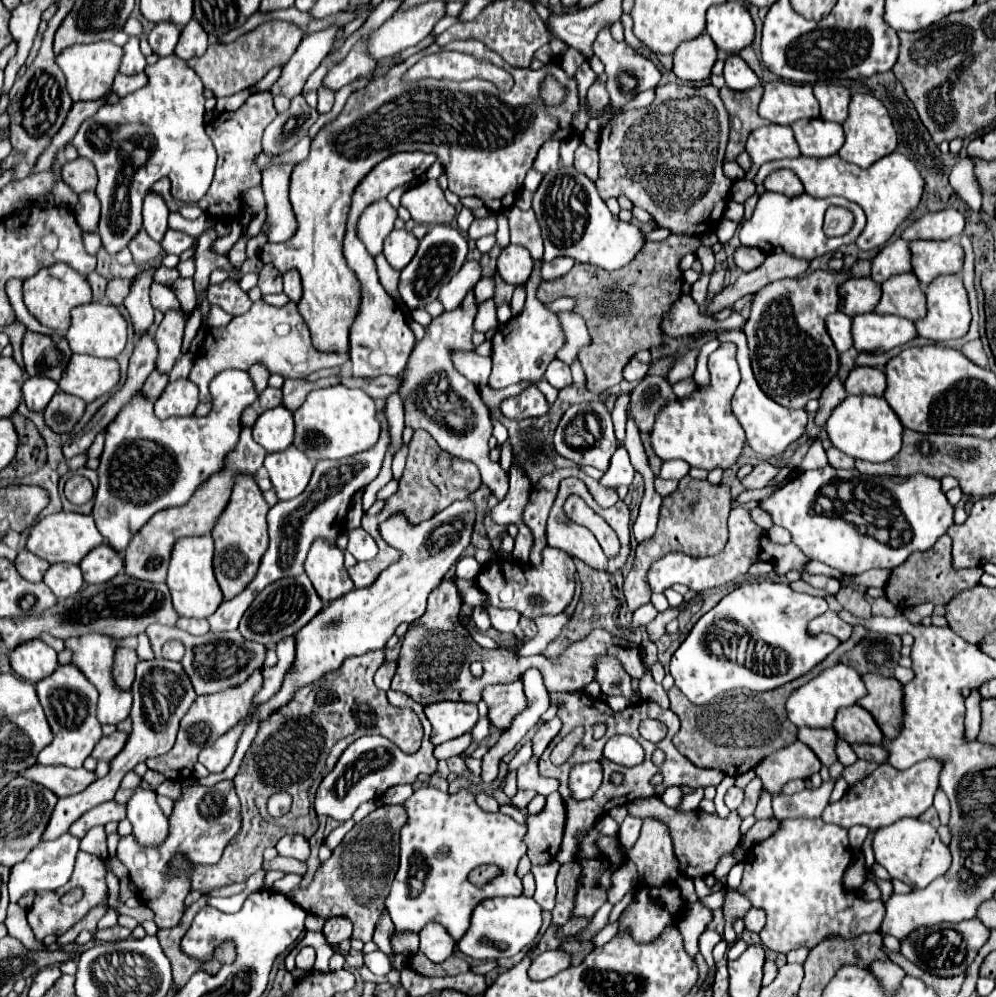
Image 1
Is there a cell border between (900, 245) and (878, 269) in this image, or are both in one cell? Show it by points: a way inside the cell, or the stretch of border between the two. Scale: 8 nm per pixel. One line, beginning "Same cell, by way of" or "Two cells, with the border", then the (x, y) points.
Same cell, by way of (885, 253)

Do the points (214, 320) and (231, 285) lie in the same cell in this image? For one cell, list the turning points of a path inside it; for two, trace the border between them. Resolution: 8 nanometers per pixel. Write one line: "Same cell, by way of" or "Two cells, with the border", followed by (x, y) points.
Two cells, with the border (210, 305), (219, 306), (219, 308), (222, 308), (225, 312), (228, 312), (229, 314), (231, 314), (231, 316), (234, 317)

